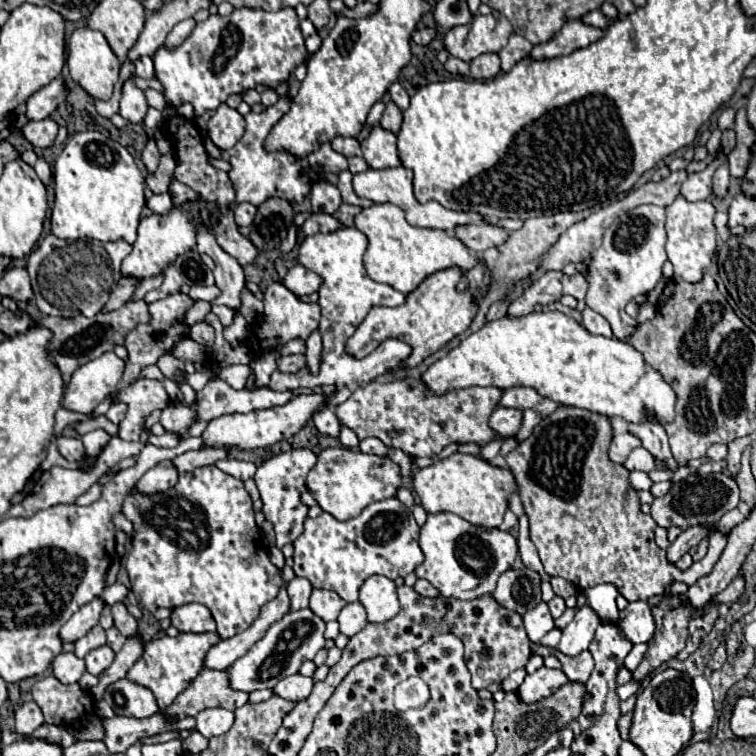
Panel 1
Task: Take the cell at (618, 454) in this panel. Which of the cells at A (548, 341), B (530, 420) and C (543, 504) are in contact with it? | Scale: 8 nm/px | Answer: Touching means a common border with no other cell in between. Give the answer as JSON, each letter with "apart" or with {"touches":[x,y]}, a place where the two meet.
{"A":{"touches":[621,417]},"B":"apart","C":{"touches":[609,445]}}

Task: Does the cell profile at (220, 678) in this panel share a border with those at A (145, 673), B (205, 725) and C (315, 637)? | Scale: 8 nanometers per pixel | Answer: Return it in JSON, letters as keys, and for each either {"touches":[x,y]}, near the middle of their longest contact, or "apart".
{"A":{"touches":[183,690]},"B":{"touches":[215,707]},"C":{"touches":[231,684]}}

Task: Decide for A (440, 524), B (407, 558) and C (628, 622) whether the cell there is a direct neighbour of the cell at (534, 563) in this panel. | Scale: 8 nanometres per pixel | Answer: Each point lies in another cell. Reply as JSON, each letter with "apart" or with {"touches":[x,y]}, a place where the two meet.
{"A":{"touches":[517,546]},"B":"apart","C":"apart"}

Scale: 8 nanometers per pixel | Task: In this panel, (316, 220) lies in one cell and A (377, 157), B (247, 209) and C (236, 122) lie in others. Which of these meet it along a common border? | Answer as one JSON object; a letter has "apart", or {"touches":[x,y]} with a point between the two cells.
{"A":"apart","B":"apart","C":"apart"}

